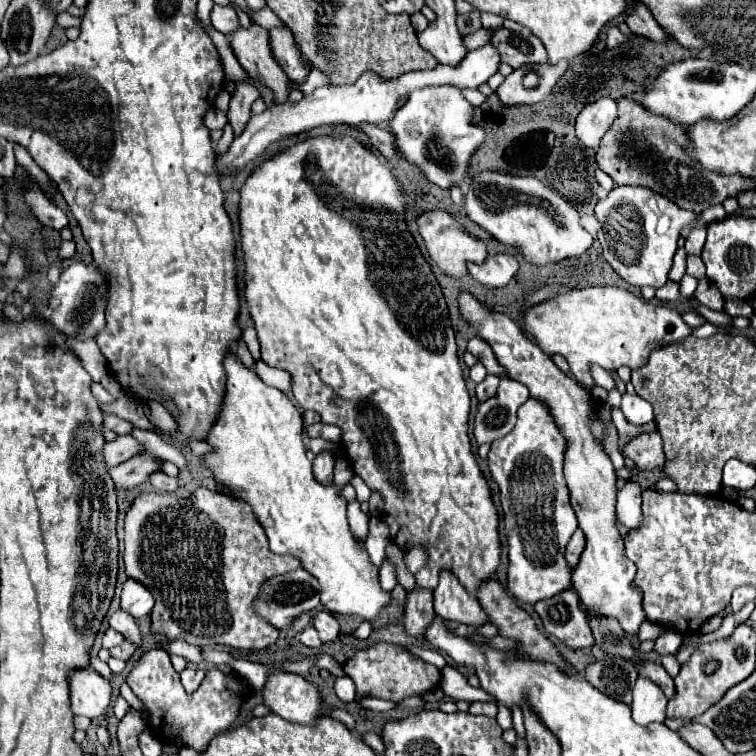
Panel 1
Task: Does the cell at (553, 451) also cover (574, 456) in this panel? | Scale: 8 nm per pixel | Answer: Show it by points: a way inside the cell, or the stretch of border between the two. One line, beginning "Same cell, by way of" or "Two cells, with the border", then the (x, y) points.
Two cells, with the border (550, 412), (553, 416), (553, 421), (560, 428), (566, 441), (563, 471), (570, 496)

